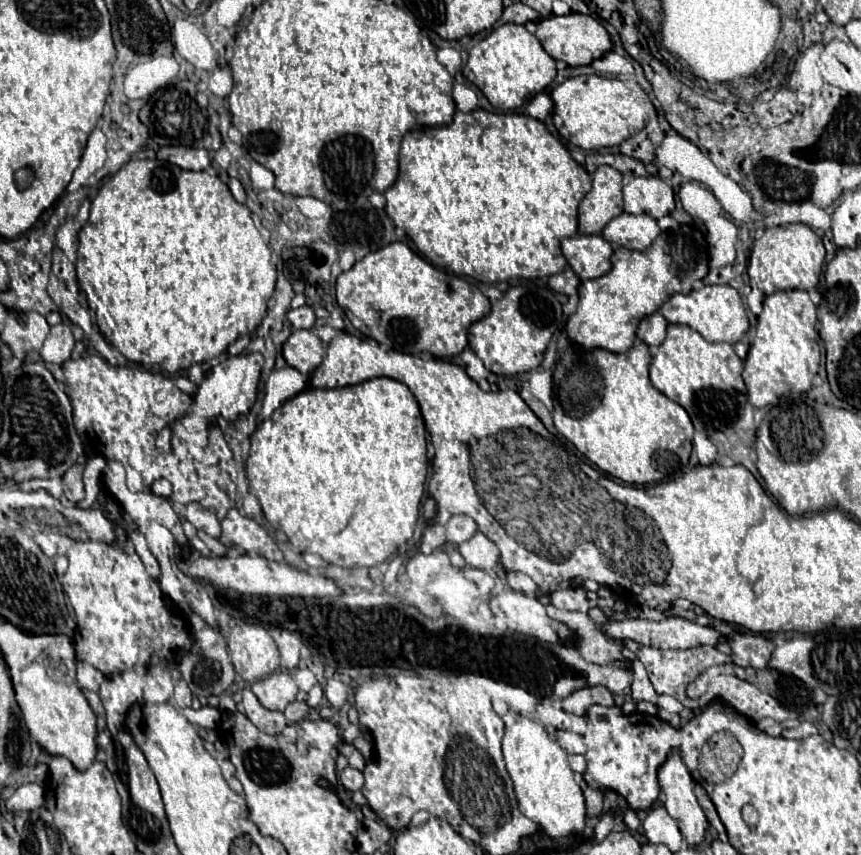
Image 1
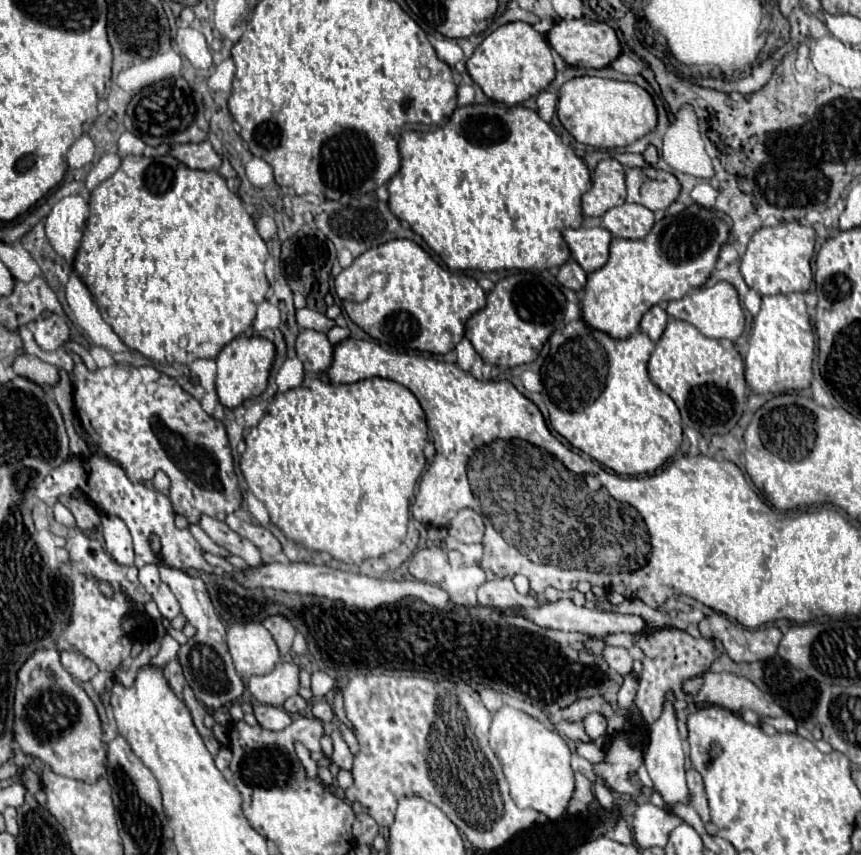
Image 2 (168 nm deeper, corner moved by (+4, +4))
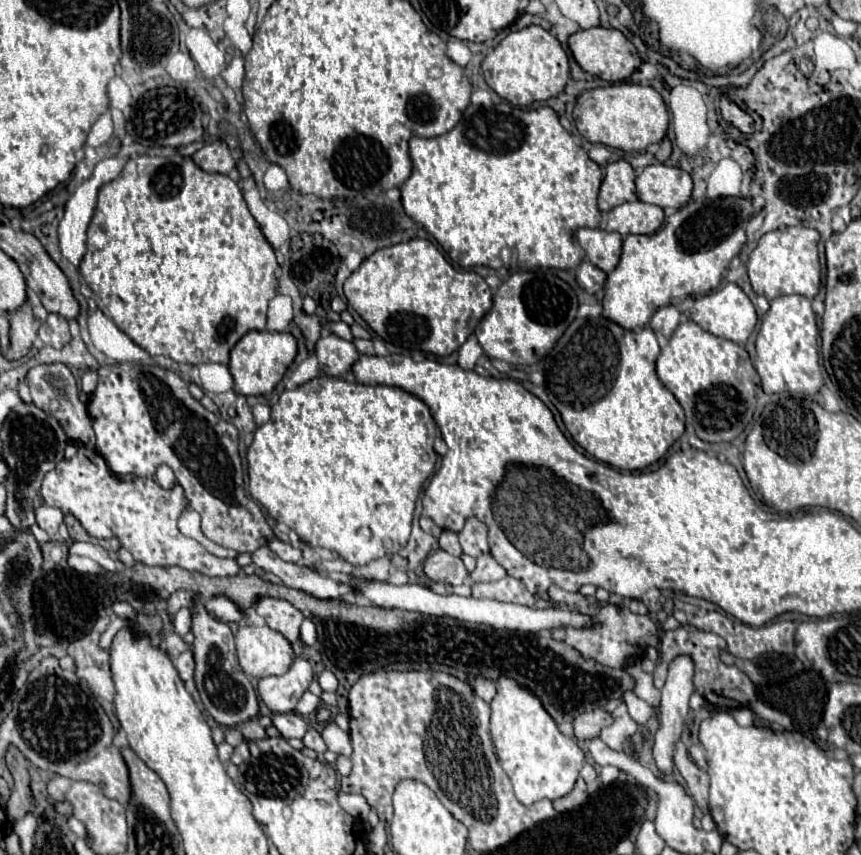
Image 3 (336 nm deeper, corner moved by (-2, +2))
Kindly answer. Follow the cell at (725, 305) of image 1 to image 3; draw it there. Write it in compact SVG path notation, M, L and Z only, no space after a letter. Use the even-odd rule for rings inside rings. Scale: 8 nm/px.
M725 284L725 288L721 288L717 292L695 298L693 308L695 308L695 312L685 312L685 316L689 320L697 322L709 334L719 336L719 338L727 338L727 340L737 342L737 344L747 342L747 338L751 336L753 326L757 322L757 314L755 314L755 308L753 308L751 300L747 298L747 294L737 284Z

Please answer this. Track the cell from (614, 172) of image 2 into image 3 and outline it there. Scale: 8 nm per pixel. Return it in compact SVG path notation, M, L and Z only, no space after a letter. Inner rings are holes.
M619 160L611 162L605 168L605 178L601 182L601 192L599 192L599 210L609 212L611 208L623 204L623 202L633 202L635 196L635 172L629 162Z

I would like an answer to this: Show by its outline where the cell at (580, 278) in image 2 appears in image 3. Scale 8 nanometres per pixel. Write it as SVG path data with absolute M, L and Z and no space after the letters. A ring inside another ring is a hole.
M583 260L575 270L575 280L577 280L577 286L583 288L585 292L597 294L603 288L605 272L599 270L597 266L593 266L589 260Z

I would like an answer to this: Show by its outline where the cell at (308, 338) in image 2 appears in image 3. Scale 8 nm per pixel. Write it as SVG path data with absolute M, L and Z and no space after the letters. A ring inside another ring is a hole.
M335 334L319 338L315 344L315 356L319 360L319 368L327 376L343 376L351 364L359 358L353 342L347 342Z

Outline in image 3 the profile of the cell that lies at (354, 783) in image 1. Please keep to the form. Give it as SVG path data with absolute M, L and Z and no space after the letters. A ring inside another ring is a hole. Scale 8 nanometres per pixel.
M329 722L323 732L321 732L327 748L335 754L341 754L341 756L351 756L351 740L349 740L349 734L343 732L335 722Z

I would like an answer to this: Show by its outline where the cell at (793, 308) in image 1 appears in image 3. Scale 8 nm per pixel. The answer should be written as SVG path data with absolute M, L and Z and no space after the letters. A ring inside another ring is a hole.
M799 294L779 296L771 302L765 314L759 334L757 334L757 358L755 370L761 378L761 388L767 394L773 392L801 392L817 394L823 386L821 366L819 366L819 328L817 316L811 308L811 300Z

